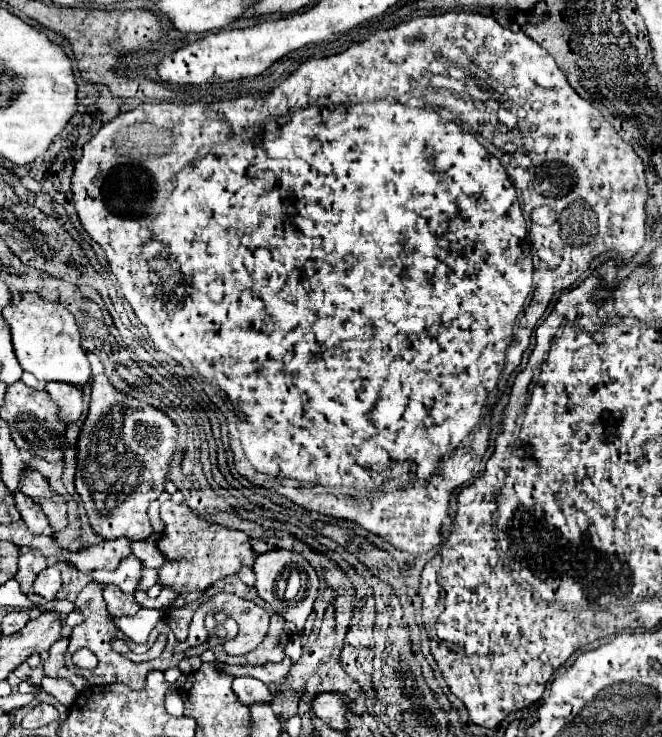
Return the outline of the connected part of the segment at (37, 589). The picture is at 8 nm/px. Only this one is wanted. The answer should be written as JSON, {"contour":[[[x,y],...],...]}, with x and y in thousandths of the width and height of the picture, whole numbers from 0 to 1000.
{"contour":[[[73,767],[51,788],[51,805],[66,810],[69,815],[85,813],[91,796],[94,796],[94,786],[91,786],[91,772],[85,767]]]}

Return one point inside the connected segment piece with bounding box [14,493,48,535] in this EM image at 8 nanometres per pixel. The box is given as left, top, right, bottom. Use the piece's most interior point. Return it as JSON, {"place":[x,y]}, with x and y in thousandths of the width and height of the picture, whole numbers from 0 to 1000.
{"place":[48,699]}

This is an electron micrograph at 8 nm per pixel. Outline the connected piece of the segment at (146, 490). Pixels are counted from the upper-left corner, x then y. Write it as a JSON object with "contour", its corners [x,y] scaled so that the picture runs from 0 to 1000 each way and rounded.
{"contour":[[[157,506],[139,512],[136,558],[118,593],[115,664],[127,682],[136,712],[148,726],[154,726],[157,731],[193,729],[199,734],[218,734],[230,723],[221,691],[224,682],[239,677],[239,672],[248,666],[251,634],[266,607],[266,593],[269,593],[269,579],[248,560],[208,541],[181,533],[178,528],[169,525],[169,520],[160,514]]]}

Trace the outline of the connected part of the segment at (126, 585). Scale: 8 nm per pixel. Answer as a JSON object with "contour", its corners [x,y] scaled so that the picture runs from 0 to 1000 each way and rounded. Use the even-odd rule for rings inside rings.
{"contour":[[[198,752],[184,758],[172,775],[140,775],[139,788],[153,792],[172,792],[187,805],[204,806],[216,771],[216,764]]]}

